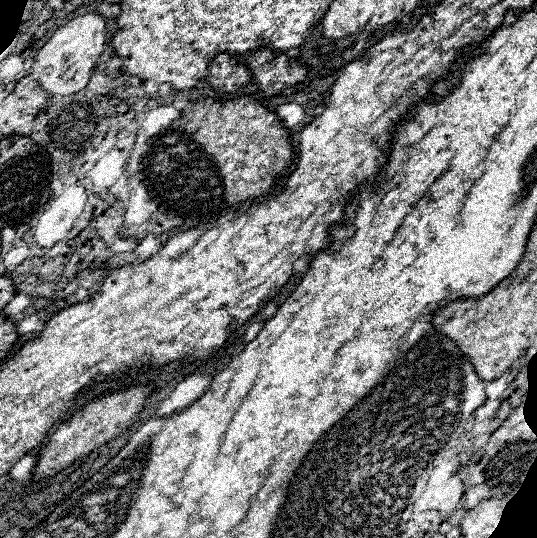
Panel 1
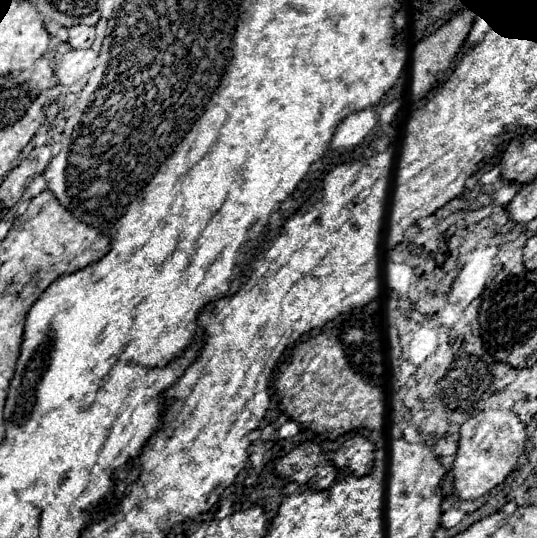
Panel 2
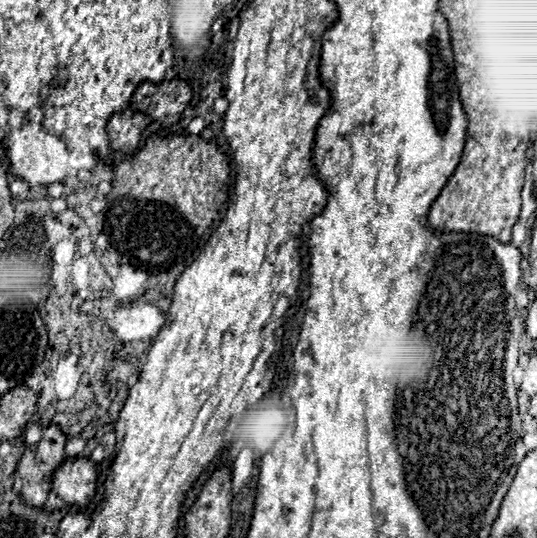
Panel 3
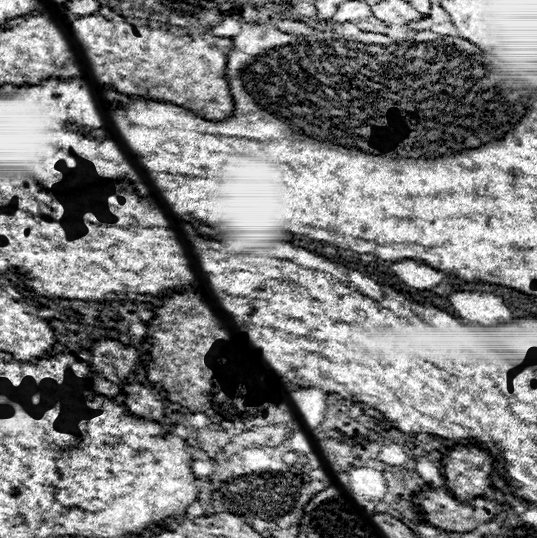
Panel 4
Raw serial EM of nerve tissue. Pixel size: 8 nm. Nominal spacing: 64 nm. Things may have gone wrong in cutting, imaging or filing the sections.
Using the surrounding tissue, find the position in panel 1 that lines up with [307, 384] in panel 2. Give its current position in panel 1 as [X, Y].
[262, 152]

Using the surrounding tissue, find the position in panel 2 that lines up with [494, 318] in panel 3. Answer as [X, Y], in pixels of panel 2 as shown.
[92, 129]

